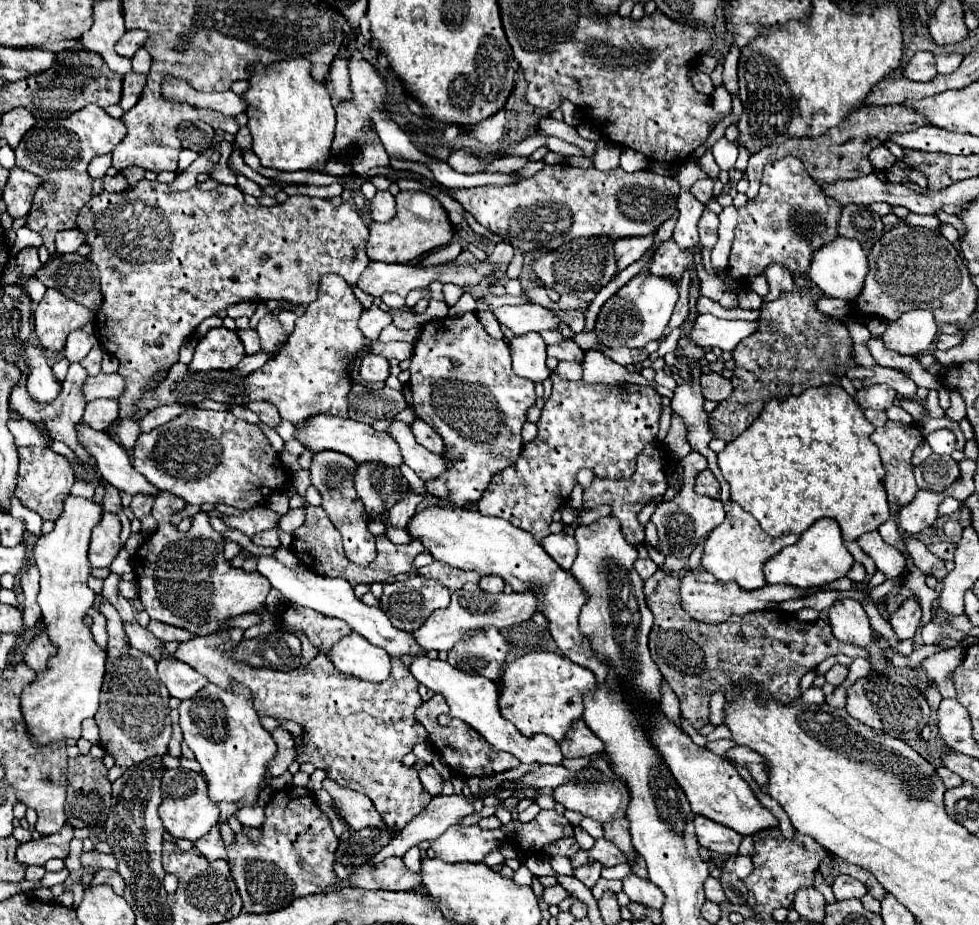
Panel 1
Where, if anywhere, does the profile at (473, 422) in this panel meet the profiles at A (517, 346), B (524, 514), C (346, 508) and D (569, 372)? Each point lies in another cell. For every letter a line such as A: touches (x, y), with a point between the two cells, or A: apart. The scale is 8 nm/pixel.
A: touches (513, 370)
B: touches (498, 471)
C: apart
D: apart

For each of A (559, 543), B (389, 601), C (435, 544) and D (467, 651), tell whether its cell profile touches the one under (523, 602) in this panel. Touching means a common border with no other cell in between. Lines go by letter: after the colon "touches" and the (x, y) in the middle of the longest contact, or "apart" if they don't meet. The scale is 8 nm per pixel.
A: apart
B: touches (433, 612)
C: touches (532, 592)
D: touches (474, 631)

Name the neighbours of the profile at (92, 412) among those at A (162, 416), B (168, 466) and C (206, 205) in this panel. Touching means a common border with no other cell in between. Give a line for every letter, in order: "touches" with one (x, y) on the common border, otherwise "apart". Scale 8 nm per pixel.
A: apart
B: apart
C: touches (118, 407)

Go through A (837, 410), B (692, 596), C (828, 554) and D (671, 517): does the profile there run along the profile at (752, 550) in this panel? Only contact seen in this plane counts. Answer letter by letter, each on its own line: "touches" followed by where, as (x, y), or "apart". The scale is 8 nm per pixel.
A: touches (759, 522)
B: touches (733, 581)
C: touches (773, 556)
D: touches (717, 525)

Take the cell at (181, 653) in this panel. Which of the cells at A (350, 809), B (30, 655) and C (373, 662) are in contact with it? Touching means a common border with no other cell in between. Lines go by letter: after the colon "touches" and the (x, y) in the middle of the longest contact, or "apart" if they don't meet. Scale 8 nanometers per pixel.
A: touches (361, 793)
B: apart
C: touches (357, 676)

